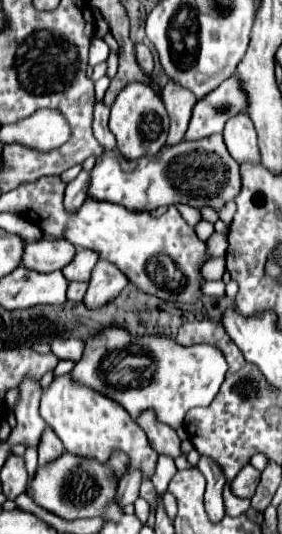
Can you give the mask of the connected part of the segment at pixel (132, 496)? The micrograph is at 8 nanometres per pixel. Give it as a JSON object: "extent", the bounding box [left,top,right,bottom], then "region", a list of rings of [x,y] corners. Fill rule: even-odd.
{"extent":[116,470,142,506],"region":[[[132,470],[130,474],[126,474],[120,480],[120,486],[118,486],[118,492],[116,492],[116,500],[118,500],[120,506],[126,506],[128,502],[134,502],[138,498],[140,480],[142,480],[142,472],[140,470]]]}

